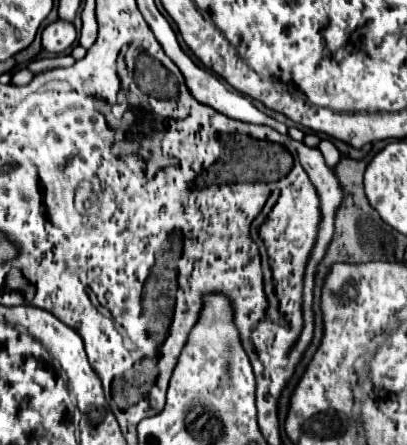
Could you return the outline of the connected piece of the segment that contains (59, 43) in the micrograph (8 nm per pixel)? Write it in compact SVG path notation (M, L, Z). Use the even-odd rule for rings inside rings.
M55 21L51 25L47 25L41 33L41 41L43 41L43 49L49 53L61 53L67 47L71 47L71 43L75 41L77 33L73 23L67 21Z

